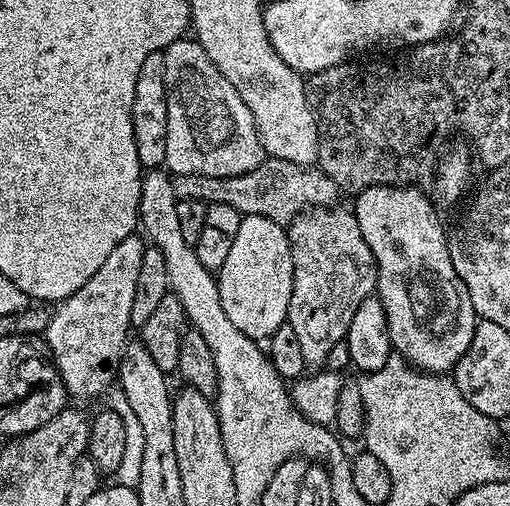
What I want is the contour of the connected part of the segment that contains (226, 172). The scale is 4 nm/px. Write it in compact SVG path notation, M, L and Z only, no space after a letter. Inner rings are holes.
M184 38L164 48L165 90L169 122L165 134L165 168L168 173L209 174L225 178L245 174L263 163L259 127L249 106L237 90L213 66L205 50L194 38Z

